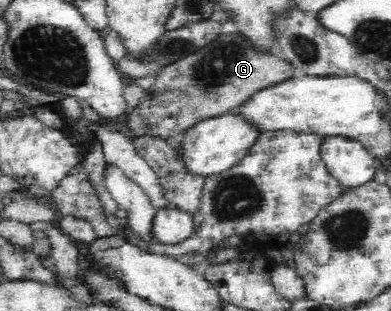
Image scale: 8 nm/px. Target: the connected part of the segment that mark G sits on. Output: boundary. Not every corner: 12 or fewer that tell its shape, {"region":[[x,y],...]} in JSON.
{"region":[[242,31],[162,68],[117,121],[183,136],[299,73]]}

